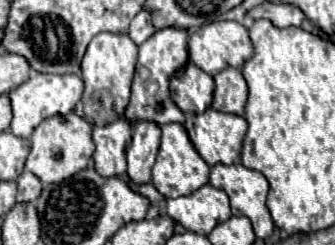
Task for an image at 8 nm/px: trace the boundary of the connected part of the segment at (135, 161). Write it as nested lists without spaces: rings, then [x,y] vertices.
[[[150,122],[132,126],[132,142],[128,148],[128,176],[134,184],[152,182],[152,166],[160,146],[160,128]]]

